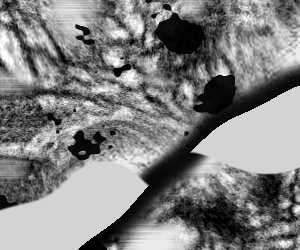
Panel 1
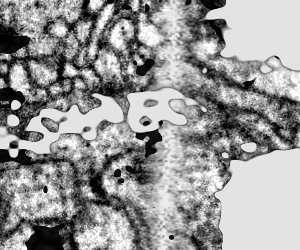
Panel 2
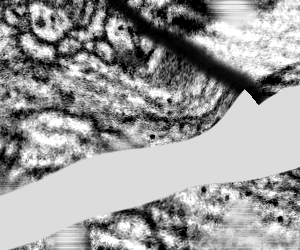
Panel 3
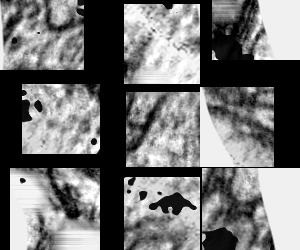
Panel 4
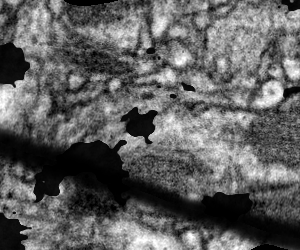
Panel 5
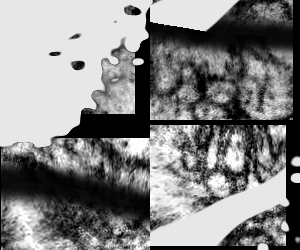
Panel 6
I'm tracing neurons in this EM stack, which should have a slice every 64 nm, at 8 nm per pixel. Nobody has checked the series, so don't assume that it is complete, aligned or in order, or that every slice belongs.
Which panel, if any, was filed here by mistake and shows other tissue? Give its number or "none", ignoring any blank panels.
4

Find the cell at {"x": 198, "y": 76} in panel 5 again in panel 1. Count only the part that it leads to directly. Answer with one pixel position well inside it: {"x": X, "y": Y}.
{"x": 83, "y": 75}

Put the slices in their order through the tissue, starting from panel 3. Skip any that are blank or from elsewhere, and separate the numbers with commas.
3, 2, 6, 5, 1

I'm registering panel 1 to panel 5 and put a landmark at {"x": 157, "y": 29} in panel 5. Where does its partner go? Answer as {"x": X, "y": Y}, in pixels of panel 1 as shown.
{"x": 139, "y": 25}

